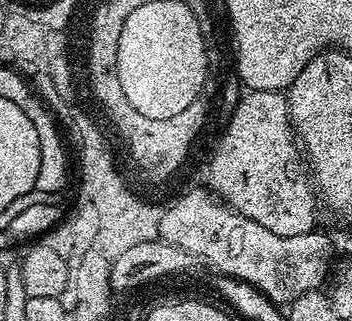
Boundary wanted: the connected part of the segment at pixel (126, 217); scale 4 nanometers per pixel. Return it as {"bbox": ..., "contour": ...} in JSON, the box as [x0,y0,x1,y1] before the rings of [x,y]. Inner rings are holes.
{"bbox":[38,47,164,269],"contour":[[[54,47],[53,52],[47,52],[51,57],[51,64],[49,67],[49,77],[51,76],[51,84],[43,84],[40,86],[38,93],[42,96],[46,107],[49,108],[50,113],[54,119],[60,124],[64,130],[66,139],[77,148],[79,156],[79,186],[77,188],[77,196],[73,204],[73,208],[68,209],[67,217],[62,219],[56,228],[52,231],[46,232],[44,236],[40,237],[40,247],[54,252],[67,267],[72,269],[79,260],[81,260],[87,253],[99,252],[104,258],[107,258],[109,263],[115,259],[119,259],[123,254],[136,247],[142,245],[143,242],[155,240],[160,237],[162,214],[164,207],[157,204],[149,204],[143,202],[139,197],[135,196],[130,188],[127,186],[124,178],[117,170],[115,158],[111,152],[111,148],[104,136],[101,135],[100,128],[87,116],[86,112],[77,105],[77,92],[75,90],[75,82],[71,79],[71,70],[67,62],[66,56],[63,54],[61,47]]]}

